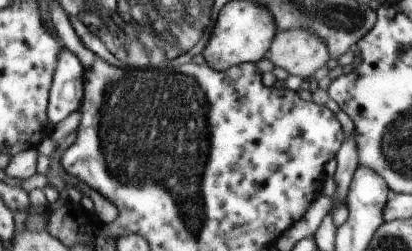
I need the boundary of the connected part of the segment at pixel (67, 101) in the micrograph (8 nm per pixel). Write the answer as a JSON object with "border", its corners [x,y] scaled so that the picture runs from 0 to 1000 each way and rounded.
{"border":[[[146,199],[124,327],[124,390],[117,402],[121,502],[163,462],[197,418],[201,386],[201,251],[167,199]]]}

